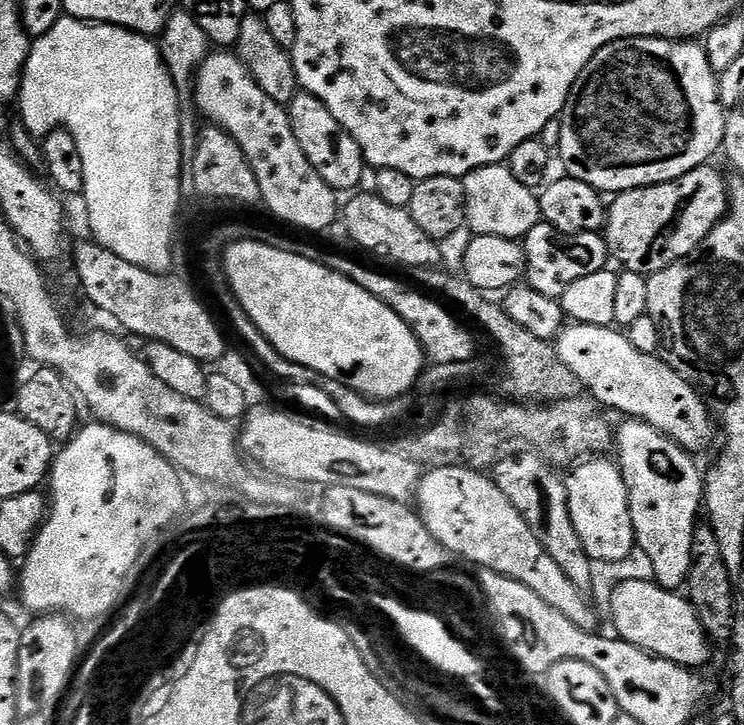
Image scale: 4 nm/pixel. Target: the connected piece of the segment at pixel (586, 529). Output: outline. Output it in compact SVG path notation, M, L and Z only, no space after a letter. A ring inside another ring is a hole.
M588 458L567 473L568 505L574 530L582 538L586 554L597 565L620 564L636 548L636 535L630 518L628 487L619 467L608 458Z

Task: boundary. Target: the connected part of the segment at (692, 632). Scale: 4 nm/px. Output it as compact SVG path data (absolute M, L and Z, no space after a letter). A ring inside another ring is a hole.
M624 580L613 590L608 608L612 611L615 635L652 656L660 656L693 670L699 669L699 664L708 660L710 638L704 632L696 608L679 591L662 588L648 580Z

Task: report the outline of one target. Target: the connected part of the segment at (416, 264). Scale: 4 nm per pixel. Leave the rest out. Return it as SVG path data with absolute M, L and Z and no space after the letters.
M375 194L369 196L353 195L348 205L342 208L342 224L348 231L348 236L360 248L368 252L377 252L380 256L389 256L396 264L405 264L409 270L430 268L441 263L440 248L437 241L431 240L424 233L422 226L414 222L407 208L389 206Z

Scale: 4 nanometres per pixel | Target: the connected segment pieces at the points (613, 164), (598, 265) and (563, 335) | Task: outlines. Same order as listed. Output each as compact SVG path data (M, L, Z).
M647 36L615 40L602 46L576 79L558 120L558 156L567 175L586 182L601 194L619 194L677 180L682 174L709 163L724 142L726 109L718 98L717 79L700 42Z
M536 222L522 237L522 243L528 267L526 283L538 290L538 294L553 298L562 295L570 282L578 282L578 278L586 278L586 274L598 274L598 270L608 268L610 264L608 241L600 232L562 234L554 230L554 226Z
M575 322L569 323L554 341L557 354L570 366L570 370L580 379L587 395L605 409L617 408L628 418L643 420L651 428L656 428L662 435L669 436L672 441L685 452L697 454L704 452L718 440L718 424L708 405L704 403L700 393L693 388L686 378L679 376L674 369L659 355L642 354L638 346L628 341L627 335L615 327L586 326Z

